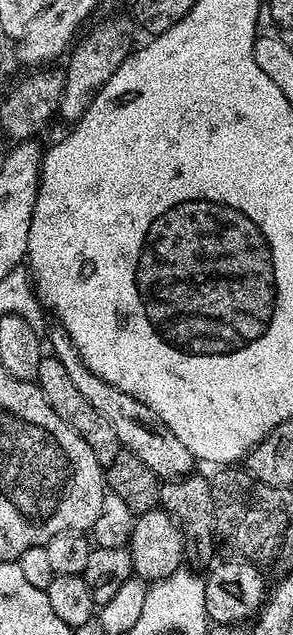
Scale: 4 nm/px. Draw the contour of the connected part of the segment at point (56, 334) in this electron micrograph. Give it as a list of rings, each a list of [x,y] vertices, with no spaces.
[[[50,328],[47,329],[48,336],[46,332],[46,344],[47,347],[48,344],[52,347],[49,348],[51,355],[56,356],[62,366],[66,366],[66,374],[70,374],[75,388],[82,393],[82,398],[86,398],[86,402],[90,402],[90,406],[94,406],[94,410],[98,410],[98,414],[102,414],[102,418],[106,418],[106,422],[114,426],[114,434],[118,434],[121,449],[138,454],[138,458],[142,458],[142,462],[146,462],[146,466],[150,466],[150,470],[154,470],[158,477],[179,478],[189,475],[193,471],[194,457],[186,450],[186,446],[182,446],[182,442],[178,442],[174,430],[166,427],[156,417],[154,410],[150,410],[150,406],[118,390],[118,386],[110,386],[110,382],[98,378],[98,374],[94,374],[86,366],[86,362],[82,362],[79,350],[64,328]]]

